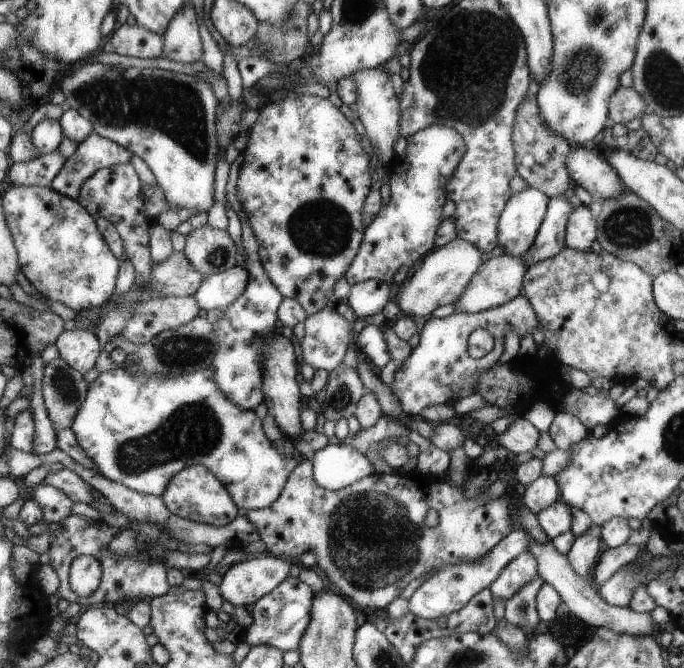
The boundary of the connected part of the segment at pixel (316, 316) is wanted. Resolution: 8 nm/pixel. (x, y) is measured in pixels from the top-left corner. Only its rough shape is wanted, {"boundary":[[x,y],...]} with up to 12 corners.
{"boundary":[[333,299],[308,315],[302,358],[334,370],[351,346],[353,326]]}

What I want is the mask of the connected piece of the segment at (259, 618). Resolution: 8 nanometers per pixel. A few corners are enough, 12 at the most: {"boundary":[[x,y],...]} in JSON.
{"boundary":[[288,575],[254,603],[243,642],[299,650],[315,592]]}

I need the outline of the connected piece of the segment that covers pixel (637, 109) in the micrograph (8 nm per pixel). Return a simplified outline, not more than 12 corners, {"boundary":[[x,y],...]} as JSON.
{"boundary":[[618,87],[609,98],[609,117],[626,124],[644,116],[634,87]]}

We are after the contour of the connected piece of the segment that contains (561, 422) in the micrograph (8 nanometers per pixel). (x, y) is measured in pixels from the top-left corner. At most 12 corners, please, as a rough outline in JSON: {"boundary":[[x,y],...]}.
{"boundary":[[556,412],[547,430],[556,448],[568,450],[590,436],[585,424]]}

